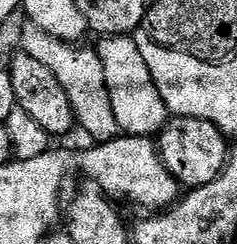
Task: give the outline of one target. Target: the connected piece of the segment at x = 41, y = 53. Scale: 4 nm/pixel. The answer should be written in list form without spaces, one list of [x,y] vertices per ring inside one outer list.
[[[31,22],[24,25],[22,42],[24,43],[22,51],[30,54],[30,58],[38,58],[38,62],[43,62],[54,73],[54,78],[58,78],[62,90],[66,90],[70,98],[76,124],[89,136],[89,141],[103,142],[121,135],[121,128],[114,118],[114,108],[111,106],[106,71],[103,70],[102,58],[99,57],[95,47],[80,48],[84,46],[58,38]]]

